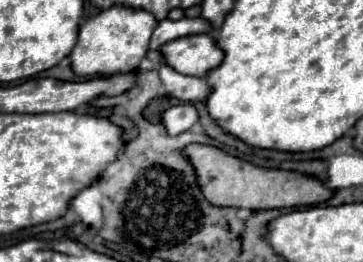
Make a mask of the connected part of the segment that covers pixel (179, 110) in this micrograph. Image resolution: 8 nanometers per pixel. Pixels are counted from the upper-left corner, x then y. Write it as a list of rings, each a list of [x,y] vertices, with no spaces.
[[[176,105],[164,111],[162,125],[168,129],[168,135],[178,135],[188,131],[198,121],[198,113],[192,105]]]

